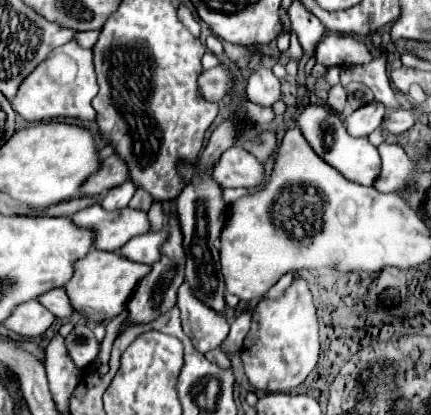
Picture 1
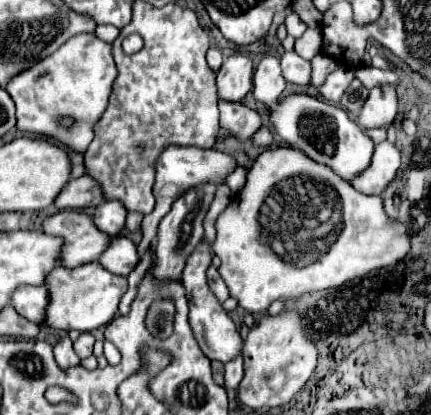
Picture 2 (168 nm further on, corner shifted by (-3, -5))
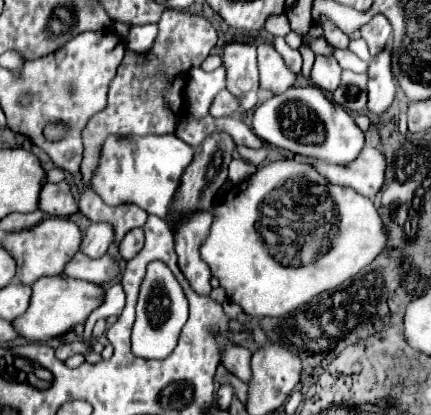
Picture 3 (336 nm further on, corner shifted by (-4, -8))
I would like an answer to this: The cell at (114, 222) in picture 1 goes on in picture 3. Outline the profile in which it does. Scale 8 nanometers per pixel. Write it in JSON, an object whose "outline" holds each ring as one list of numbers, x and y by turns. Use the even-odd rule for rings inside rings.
{"outline":[[46,218,28,230,8,234,6,240,2,242,2,246,8,248,16,256,16,262,20,264,20,272,16,274,16,278,22,284,34,284,42,276,62,274,66,264,80,250,82,240,84,240,84,234,72,220,68,220,68,218]]}

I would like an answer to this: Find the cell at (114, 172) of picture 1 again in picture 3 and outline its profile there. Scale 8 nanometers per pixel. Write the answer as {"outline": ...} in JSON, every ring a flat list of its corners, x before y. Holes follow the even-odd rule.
{"outline":[[46,182,40,192,40,210,48,216,72,216,78,212,78,204,70,192,68,182]]}

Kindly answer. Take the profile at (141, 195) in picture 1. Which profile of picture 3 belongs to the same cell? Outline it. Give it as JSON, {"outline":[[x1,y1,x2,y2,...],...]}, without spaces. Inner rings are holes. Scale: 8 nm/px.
{"outline":[[134,228,120,242,120,256,124,260,132,260,142,250,142,246,144,246,144,230,142,228]]}

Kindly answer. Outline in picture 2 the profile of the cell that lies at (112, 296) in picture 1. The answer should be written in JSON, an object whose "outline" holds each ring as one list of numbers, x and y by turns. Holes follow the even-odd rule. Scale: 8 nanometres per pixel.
{"outline":[[87,263,73,269,51,269,51,273,47,273,47,289,51,293,51,305,47,307,47,317,43,321,45,327,65,331,93,331,107,325,115,317,119,299,127,291,127,279,109,273,97,263]]}

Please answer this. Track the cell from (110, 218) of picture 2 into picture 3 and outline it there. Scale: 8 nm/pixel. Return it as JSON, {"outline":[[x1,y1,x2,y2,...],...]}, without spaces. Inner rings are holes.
{"outline":[[92,222,86,230,86,238,82,244,82,252,86,252,92,258,98,258,102,254,106,254,108,246,114,242,114,228,110,224,100,224,100,222]]}

